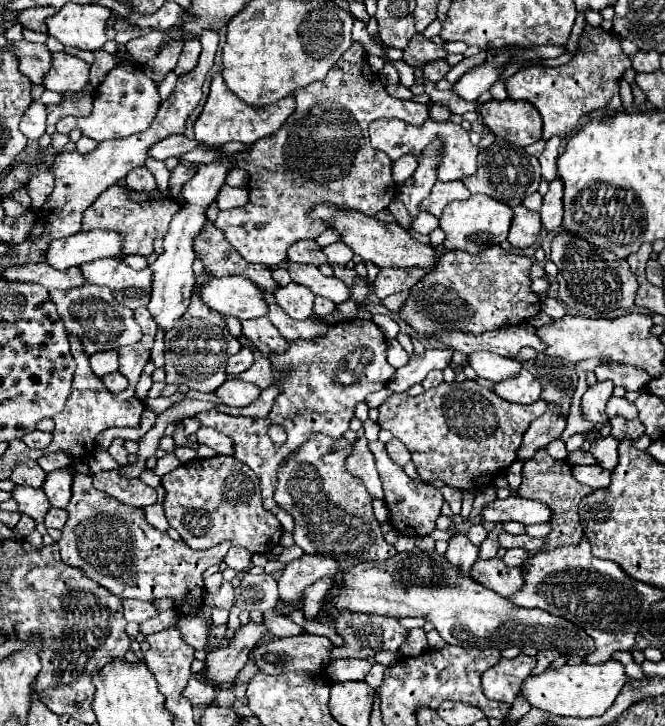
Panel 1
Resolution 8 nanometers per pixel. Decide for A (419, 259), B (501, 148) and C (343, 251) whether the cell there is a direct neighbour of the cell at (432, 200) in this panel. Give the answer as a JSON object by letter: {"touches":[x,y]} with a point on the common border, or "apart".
{"A":"apart","B":{"touches":[466,187]},"C":"apart"}

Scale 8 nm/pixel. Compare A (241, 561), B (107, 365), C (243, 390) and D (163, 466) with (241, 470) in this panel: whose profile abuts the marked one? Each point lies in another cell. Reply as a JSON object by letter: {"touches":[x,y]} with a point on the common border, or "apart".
{"A":{"touches":[243,547]},"B":"apart","C":"apart","D":{"touches":[171,471]}}

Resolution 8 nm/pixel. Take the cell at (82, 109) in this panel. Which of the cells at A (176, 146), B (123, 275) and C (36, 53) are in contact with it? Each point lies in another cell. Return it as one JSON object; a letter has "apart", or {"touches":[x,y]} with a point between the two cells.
{"A":"apart","B":"apart","C":"apart"}

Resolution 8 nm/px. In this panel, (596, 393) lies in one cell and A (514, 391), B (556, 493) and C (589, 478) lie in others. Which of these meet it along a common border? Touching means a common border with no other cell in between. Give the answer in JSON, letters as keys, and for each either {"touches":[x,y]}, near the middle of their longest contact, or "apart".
{"A":"apart","B":"apart","C":"apart"}

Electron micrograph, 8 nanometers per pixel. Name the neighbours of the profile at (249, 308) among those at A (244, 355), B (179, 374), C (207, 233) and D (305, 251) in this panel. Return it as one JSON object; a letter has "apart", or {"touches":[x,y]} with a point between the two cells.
{"A":"apart","B":{"touches":[208,306]},"C":{"touches":[243,276]},"D":"apart"}

